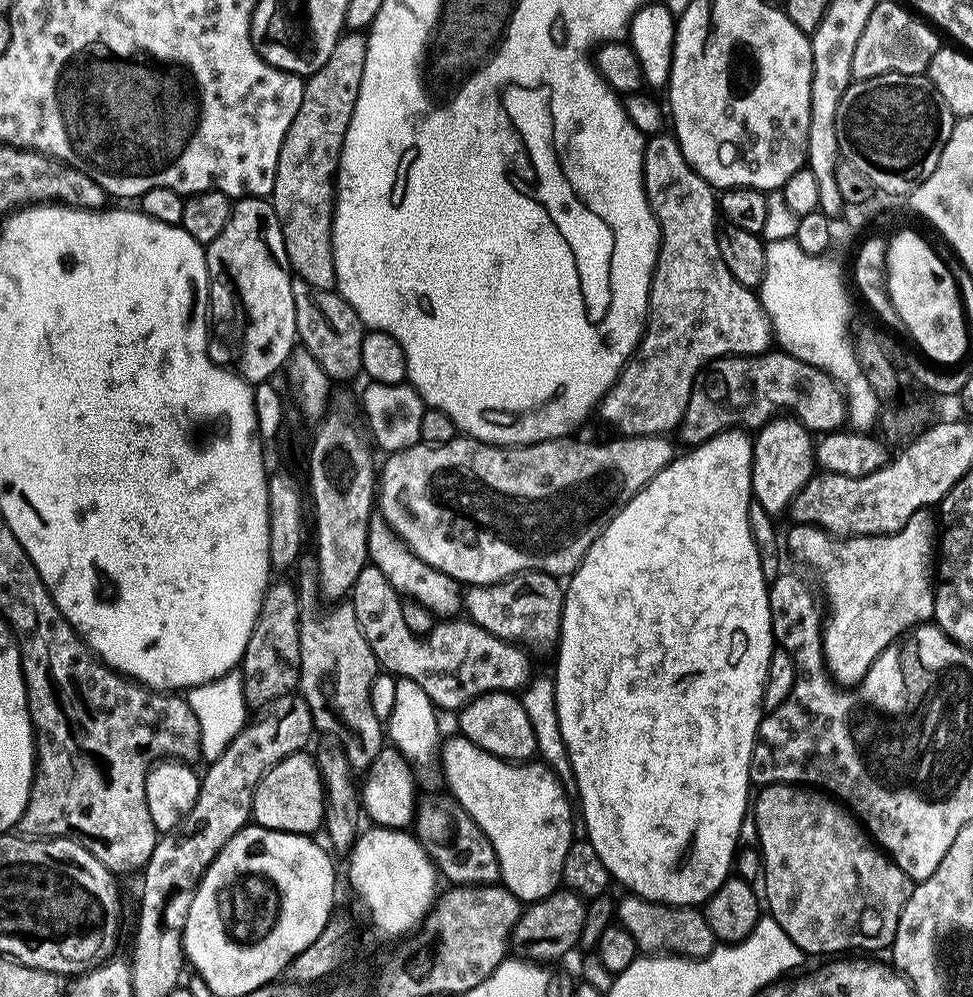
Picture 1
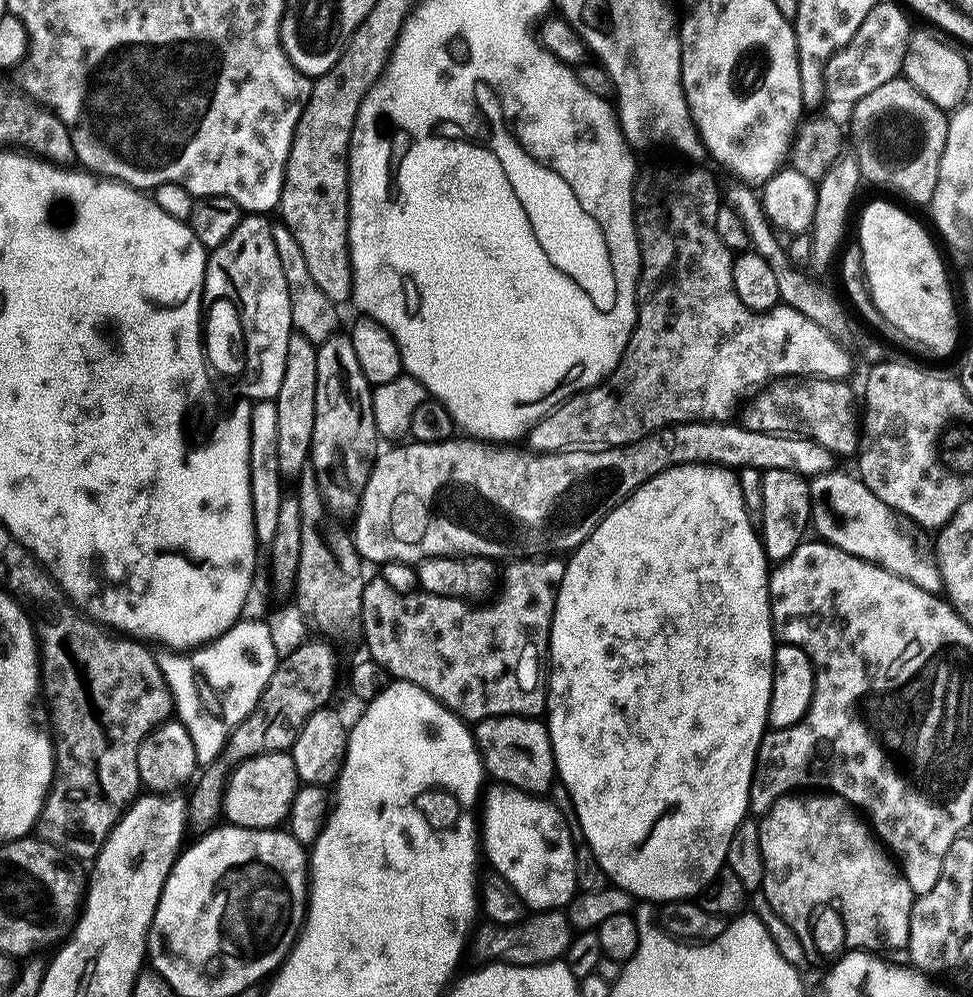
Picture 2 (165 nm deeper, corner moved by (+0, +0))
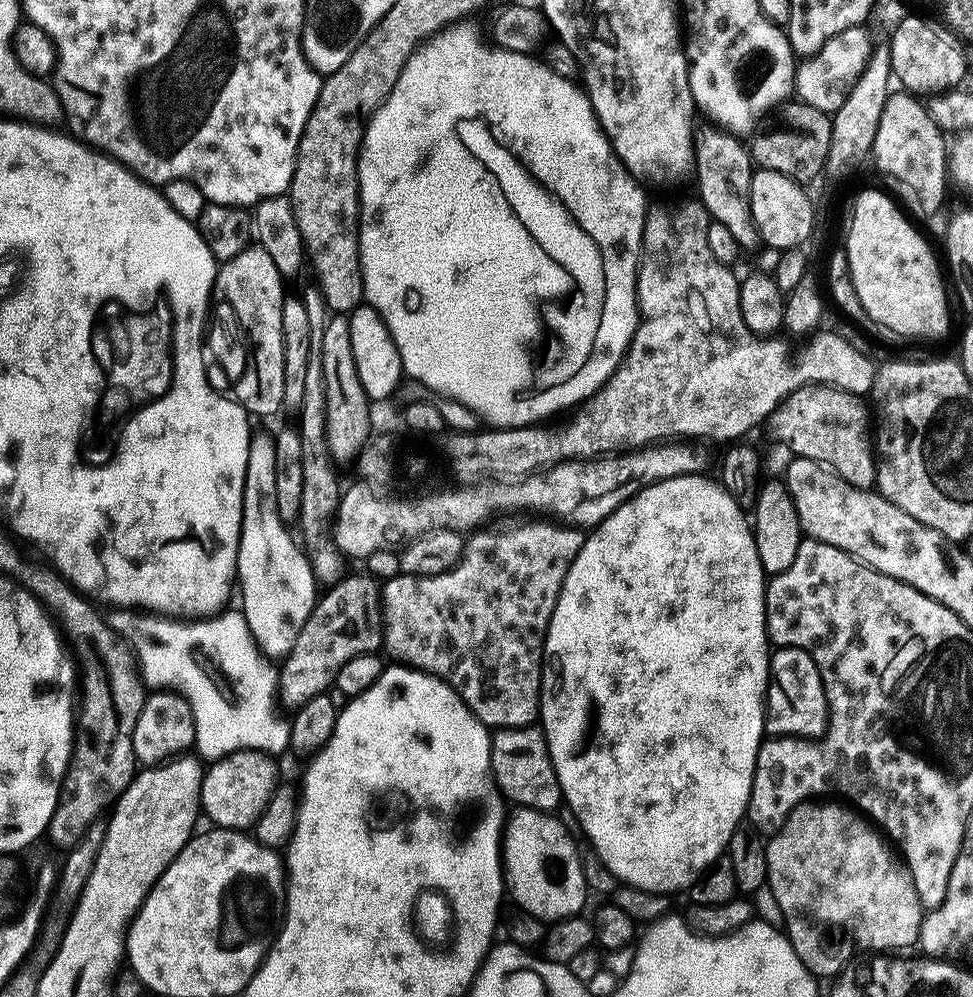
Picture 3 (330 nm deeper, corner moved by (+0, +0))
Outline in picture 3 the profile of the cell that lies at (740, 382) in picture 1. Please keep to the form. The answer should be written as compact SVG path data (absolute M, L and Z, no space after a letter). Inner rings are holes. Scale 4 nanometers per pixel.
M803 384L800 388L793 388L787 396L777 405L775 412L770 417L770 425L772 424L772 432L776 435L775 439L779 443L786 445L789 453L793 457L801 456L807 460L816 460L822 466L827 466L831 471L835 472L837 476L847 483L851 484L857 490L868 490L875 485L876 482L876 457L874 455L874 436L870 431L870 408L867 403L859 396L855 396L852 392L843 392L840 388L834 388L830 384Z

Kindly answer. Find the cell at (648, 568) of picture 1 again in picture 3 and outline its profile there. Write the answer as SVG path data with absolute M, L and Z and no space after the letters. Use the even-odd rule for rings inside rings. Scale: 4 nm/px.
M707 475L679 476L669 480L660 480L656 484L649 484L641 492L635 492L625 504L617 506L611 514L600 521L587 533L584 545L578 550L570 570L566 574L566 582L562 582L558 602L554 614L550 618L550 626L544 643L546 657L542 675L540 677L540 715L539 723L544 729L544 736L548 739L548 749L556 777L560 783L560 795L563 803L577 816L578 822L584 831L587 843L594 846L594 850L606 862L606 866L617 878L617 881L633 888L641 888L647 892L683 893L692 887L697 878L708 869L719 856L725 855L730 838L735 834L738 825L745 819L748 810L748 799L752 789L752 779L756 769L756 755L762 741L765 739L764 710L766 707L766 693L768 691L768 677L770 675L770 641L768 627L764 625L764 590L766 587L766 573L762 562L758 558L756 537L750 527L750 520L744 517L745 509L724 488L723 484L715 479L707 480Z

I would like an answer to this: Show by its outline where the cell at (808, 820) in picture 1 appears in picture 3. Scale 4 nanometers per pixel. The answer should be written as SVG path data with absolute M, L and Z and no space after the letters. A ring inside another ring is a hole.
M805 802L792 809L792 813L785 818L783 827L766 844L766 870L768 871L766 888L767 891L772 891L773 902L780 907L780 912L784 915L785 925L783 924L783 927L786 929L788 940L794 946L794 950L798 954L800 961L805 964L813 977L821 978L820 976L832 975L832 977L835 977L857 959L855 956L859 952L888 954L891 953L891 948L908 948L911 944L913 947L920 939L920 927L924 921L926 909L920 903L918 890L914 886L912 874L909 872L907 864L904 863L903 859L895 851L892 851L893 853L888 852L889 845L886 843L885 837L859 811L853 810L851 807L848 807L849 809L843 808L840 804L812 803L816 802Z

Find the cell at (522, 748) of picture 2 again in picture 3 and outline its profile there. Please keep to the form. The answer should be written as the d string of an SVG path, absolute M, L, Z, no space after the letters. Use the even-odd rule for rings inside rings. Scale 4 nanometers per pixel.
M529 726L526 728L501 728L499 730L493 731L491 733L492 737L492 771L491 775L494 777L494 783L499 789L501 793L509 801L513 800L513 805L522 807L522 808L533 808L534 810L538 810L539 812L547 812L549 814L555 813L557 809L561 807L562 797L560 795L560 783L558 782L558 778L556 777L556 771L554 770L554 766L552 765L552 759L550 758L550 750L548 749L548 739L544 736L544 729L540 726Z

